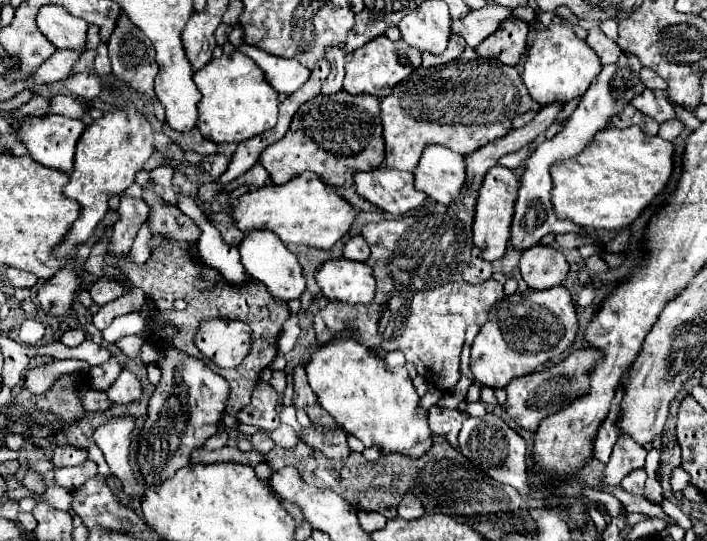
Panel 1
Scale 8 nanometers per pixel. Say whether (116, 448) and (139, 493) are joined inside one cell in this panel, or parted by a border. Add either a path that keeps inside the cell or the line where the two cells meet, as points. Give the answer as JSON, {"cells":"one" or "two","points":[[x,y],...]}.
{"cells":"one","points":[[137,491]]}

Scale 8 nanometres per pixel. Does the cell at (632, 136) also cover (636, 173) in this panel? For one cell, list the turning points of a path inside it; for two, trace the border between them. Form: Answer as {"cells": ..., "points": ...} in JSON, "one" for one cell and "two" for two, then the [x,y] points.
{"cells":"one","points":[[636,144],[626,164]]}

